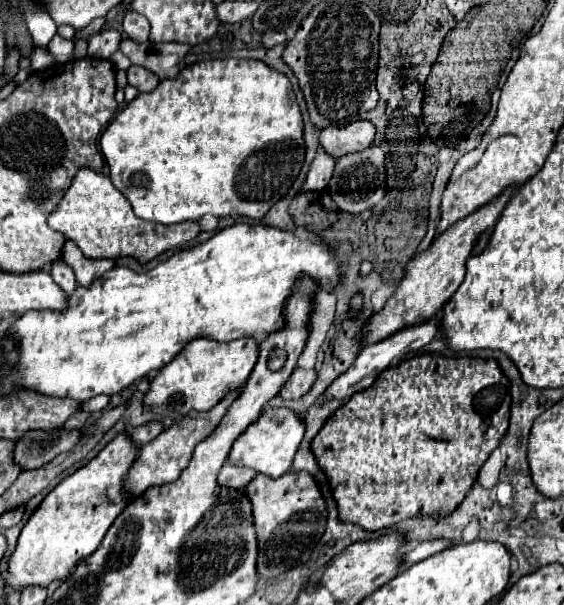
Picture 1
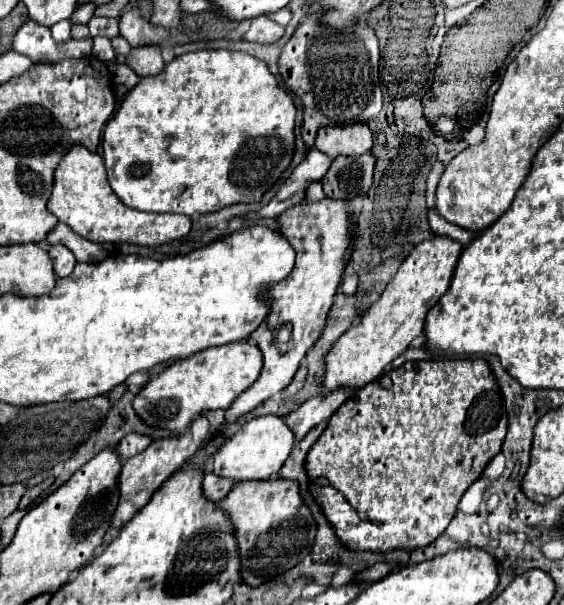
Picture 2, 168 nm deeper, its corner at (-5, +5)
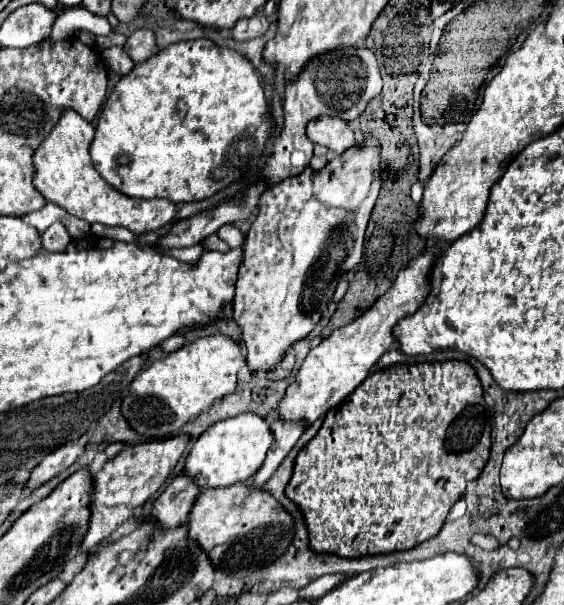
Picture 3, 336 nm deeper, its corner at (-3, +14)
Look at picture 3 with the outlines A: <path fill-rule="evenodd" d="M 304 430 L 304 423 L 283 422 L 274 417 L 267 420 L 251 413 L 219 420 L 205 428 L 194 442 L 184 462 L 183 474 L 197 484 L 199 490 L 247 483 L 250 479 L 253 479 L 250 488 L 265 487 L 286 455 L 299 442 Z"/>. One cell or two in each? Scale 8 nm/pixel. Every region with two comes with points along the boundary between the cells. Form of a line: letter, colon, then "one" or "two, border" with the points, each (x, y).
A: two, border (268, 420), (272, 437), (271, 445), (264, 456), (263, 462), (252, 476), (253, 478)

